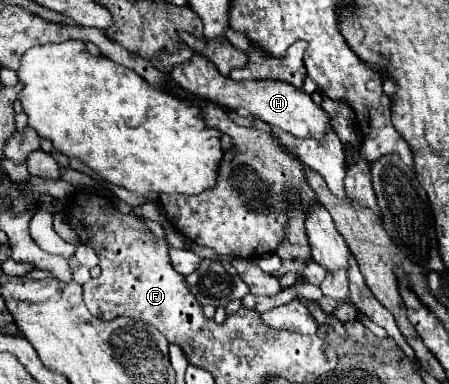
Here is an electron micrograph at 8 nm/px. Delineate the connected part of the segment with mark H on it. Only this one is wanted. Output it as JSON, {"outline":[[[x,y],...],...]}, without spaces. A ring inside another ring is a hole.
{"outline":[[[194,55],[188,63],[184,65],[176,65],[174,71],[170,73],[172,81],[176,81],[182,89],[190,91],[196,97],[214,101],[222,107],[228,109],[248,109],[250,115],[266,121],[272,127],[278,127],[282,131],[288,131],[290,135],[298,137],[298,139],[308,139],[314,137],[316,141],[322,141],[326,137],[328,131],[332,131],[332,123],[330,123],[330,115],[318,107],[308,93],[304,93],[302,89],[292,87],[290,83],[284,81],[232,81],[230,77],[224,77],[218,73],[218,69],[208,63],[202,55]]]}

